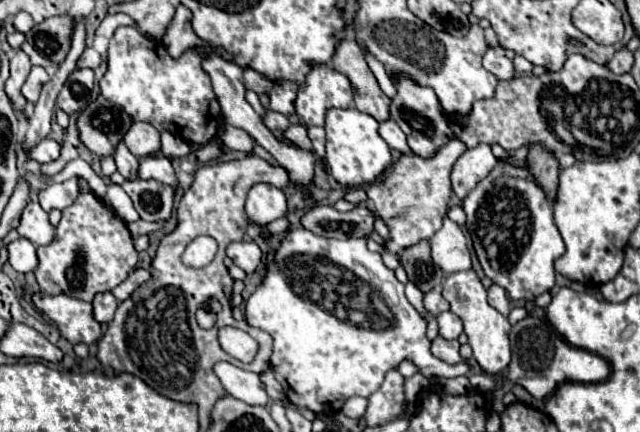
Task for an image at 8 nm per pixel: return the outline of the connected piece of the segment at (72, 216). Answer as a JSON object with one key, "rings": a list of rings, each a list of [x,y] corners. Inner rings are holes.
{"rings":[[[80,177],[78,183],[80,195],[74,205],[62,209],[62,219],[54,229],[54,241],[36,249],[36,281],[48,295],[62,291],[82,301],[92,301],[96,293],[112,291],[136,269],[138,251],[132,245],[132,235],[126,223],[116,211],[92,193],[86,179]]]}

